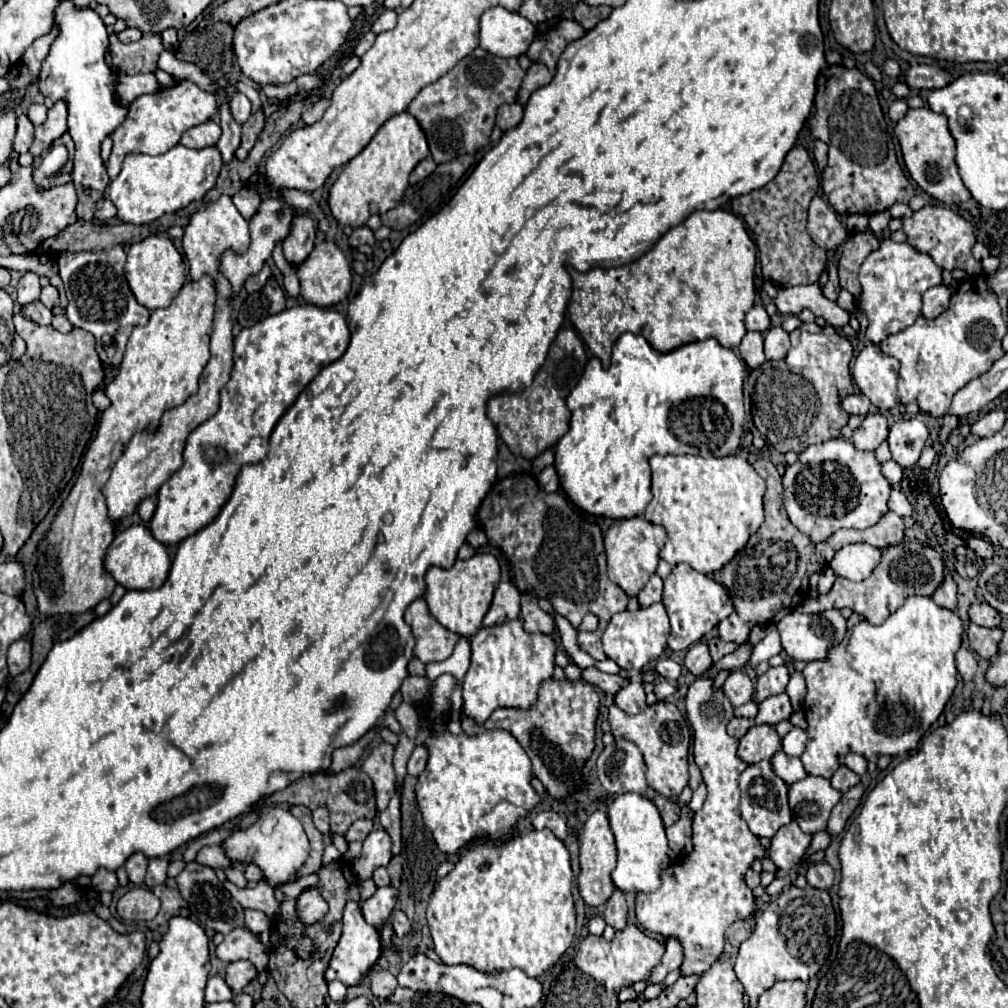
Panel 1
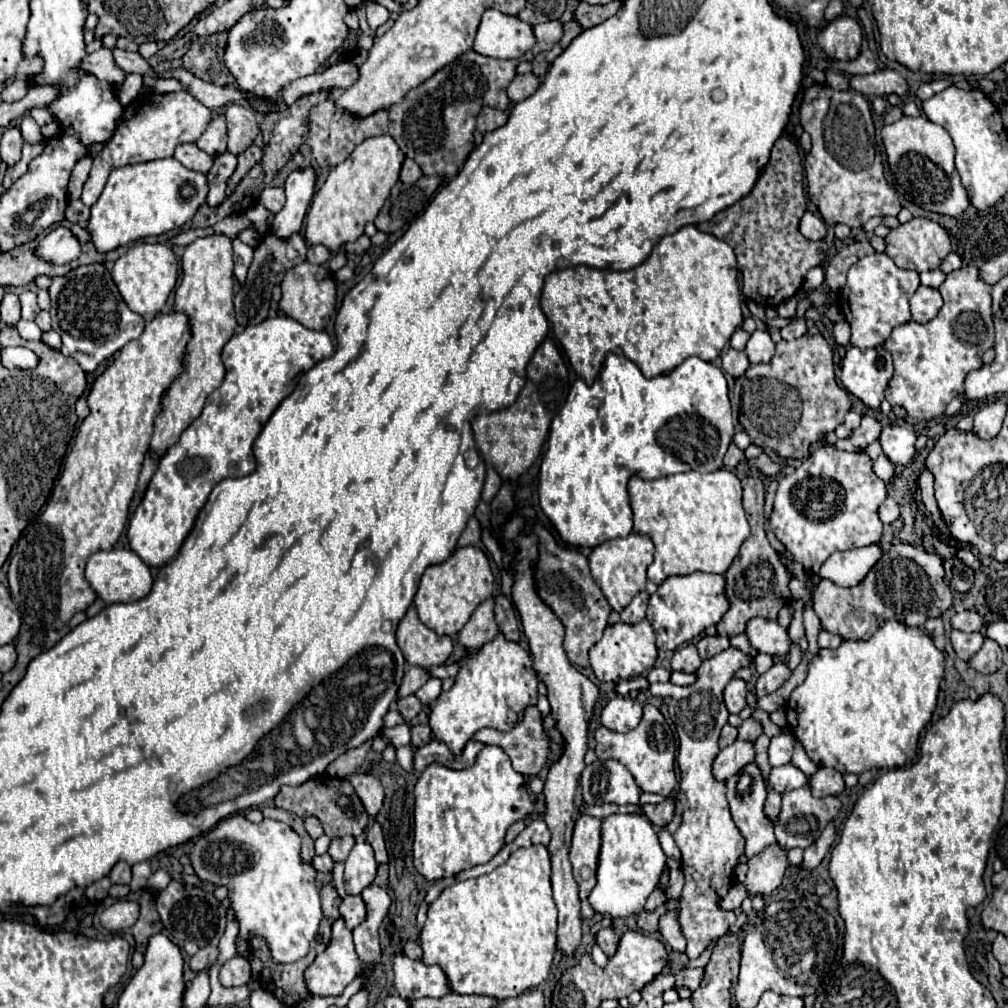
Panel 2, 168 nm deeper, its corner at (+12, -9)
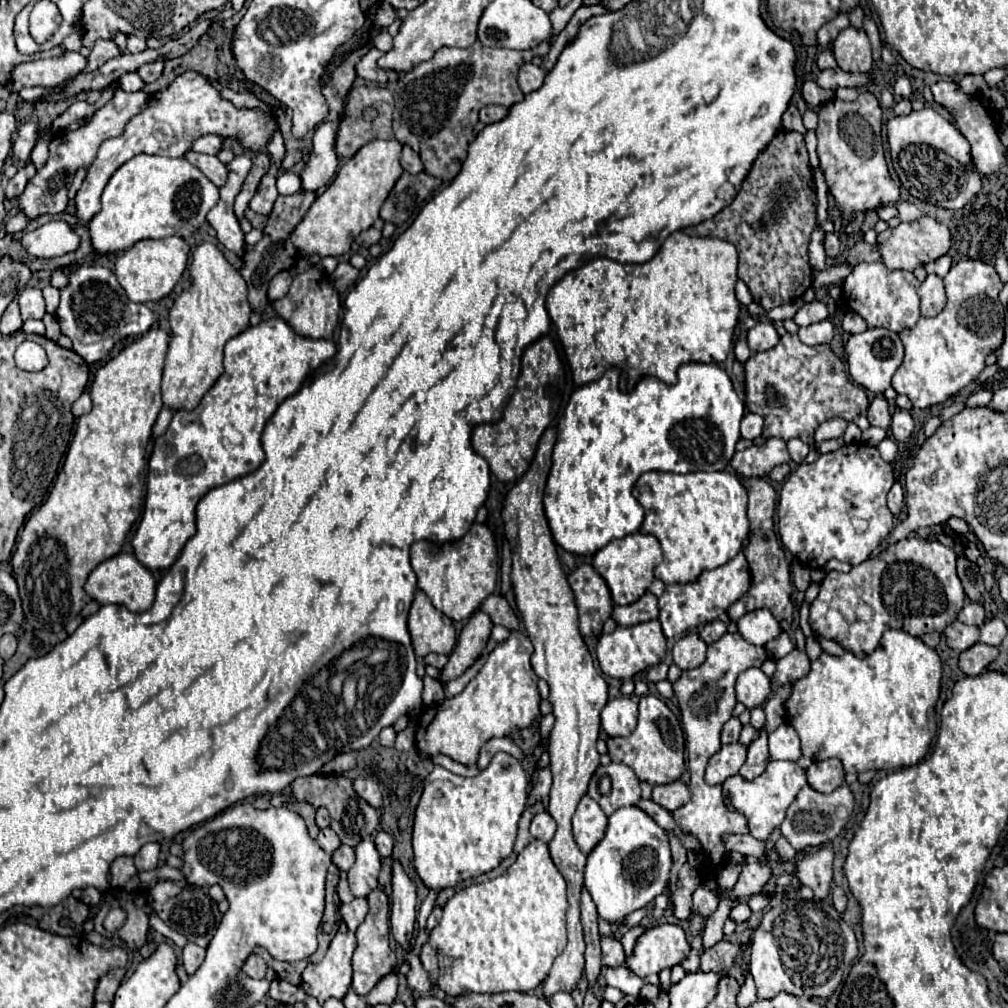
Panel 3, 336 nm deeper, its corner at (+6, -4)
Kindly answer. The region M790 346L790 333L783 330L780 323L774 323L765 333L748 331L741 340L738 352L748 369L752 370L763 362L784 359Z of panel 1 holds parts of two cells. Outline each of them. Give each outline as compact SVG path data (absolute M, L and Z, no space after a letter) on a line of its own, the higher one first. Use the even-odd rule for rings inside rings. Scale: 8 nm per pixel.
M774 323L764 333L764 354L766 361L779 361L790 350L790 333L783 330L780 323Z
M748 331L745 334L738 352L749 370L756 369L766 362L764 354L764 333Z

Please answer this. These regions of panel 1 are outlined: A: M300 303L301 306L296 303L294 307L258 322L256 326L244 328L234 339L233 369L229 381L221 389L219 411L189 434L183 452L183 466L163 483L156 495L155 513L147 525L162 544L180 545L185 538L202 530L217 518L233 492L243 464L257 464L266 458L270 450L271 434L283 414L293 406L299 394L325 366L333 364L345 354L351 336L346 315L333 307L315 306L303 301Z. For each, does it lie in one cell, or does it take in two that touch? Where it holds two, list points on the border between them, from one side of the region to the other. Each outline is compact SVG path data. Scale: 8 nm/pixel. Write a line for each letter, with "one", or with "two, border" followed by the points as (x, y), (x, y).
A: one

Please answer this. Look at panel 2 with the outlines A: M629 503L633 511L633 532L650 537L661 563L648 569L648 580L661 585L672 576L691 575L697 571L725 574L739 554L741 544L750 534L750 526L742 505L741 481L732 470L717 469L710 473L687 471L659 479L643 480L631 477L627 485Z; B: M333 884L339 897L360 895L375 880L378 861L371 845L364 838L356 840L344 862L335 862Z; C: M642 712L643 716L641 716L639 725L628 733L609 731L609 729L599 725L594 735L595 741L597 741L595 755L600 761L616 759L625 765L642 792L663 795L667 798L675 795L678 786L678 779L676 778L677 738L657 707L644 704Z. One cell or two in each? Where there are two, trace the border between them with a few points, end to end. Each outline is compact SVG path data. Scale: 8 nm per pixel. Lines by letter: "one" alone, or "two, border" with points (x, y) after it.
A: one
B: two, border (344, 862), (343, 887), (348, 895)
C: one

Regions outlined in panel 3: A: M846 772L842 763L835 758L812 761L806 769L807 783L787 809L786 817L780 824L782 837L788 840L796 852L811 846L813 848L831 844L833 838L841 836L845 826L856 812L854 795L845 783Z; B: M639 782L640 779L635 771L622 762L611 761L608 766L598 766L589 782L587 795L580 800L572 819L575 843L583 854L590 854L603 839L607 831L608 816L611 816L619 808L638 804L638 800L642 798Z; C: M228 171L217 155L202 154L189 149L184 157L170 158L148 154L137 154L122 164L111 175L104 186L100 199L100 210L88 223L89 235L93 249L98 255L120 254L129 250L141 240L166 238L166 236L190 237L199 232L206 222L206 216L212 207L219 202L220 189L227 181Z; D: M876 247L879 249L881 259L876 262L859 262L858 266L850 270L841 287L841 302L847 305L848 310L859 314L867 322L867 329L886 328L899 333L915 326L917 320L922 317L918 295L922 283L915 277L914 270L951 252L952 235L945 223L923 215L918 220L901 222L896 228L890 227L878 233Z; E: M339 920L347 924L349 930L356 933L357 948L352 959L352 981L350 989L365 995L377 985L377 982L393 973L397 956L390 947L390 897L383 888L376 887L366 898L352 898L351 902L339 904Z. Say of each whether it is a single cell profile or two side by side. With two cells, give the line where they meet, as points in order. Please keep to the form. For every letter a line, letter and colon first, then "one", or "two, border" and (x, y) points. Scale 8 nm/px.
A: two, border (845, 783), (827, 794), (821, 793), (807, 785)
B: two, border (587, 795), (598, 805), (607, 816)
C: two, border (184, 157), (196, 165), (220, 188)
D: two, border (881, 258), (884, 265), (890, 269), (913, 271)
E: two, border (366, 898), (368, 911), (355, 931)

